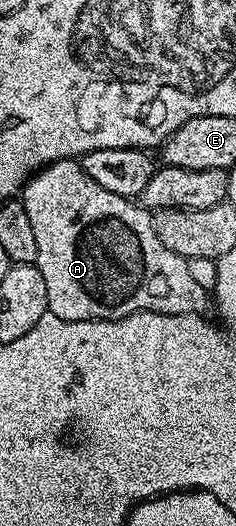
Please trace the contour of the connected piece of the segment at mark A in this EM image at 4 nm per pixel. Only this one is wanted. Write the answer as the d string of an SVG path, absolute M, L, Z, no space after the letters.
M79 159L59 160L41 168L24 185L22 203L26 215L30 218L30 226L34 229L34 243L38 245L38 258L35 266L46 282L48 311L53 312L58 318L63 320L121 320L135 312L157 312L167 316L191 316L193 314L204 314L204 311L210 308L210 292L194 282L189 273L187 260L178 254L174 254L172 250L166 250L166 246L162 246L162 242L159 241L158 234L154 234L152 212L137 203L135 199L110 194L110 190L98 186L98 182L94 182L94 178L90 178L90 174L86 174L83 163Z

